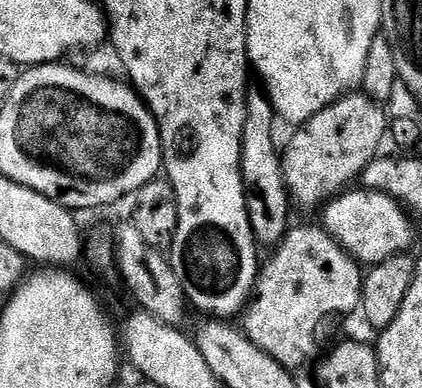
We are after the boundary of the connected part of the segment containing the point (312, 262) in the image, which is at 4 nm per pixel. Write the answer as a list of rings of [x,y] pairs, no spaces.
[[[320,225],[293,226],[269,255],[263,260],[256,290],[242,312],[242,330],[274,361],[297,369],[317,358],[316,330],[327,315],[348,315],[359,308],[365,272]]]

